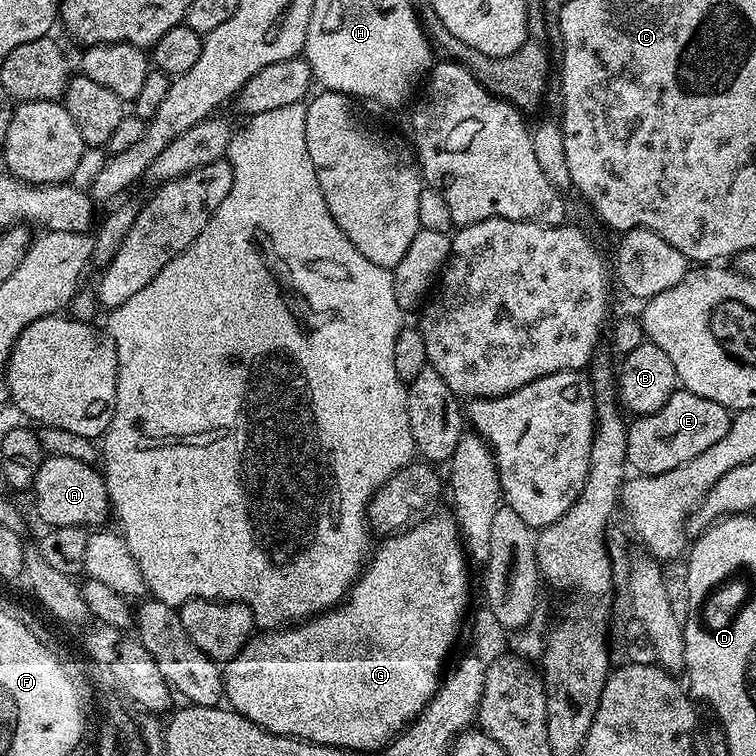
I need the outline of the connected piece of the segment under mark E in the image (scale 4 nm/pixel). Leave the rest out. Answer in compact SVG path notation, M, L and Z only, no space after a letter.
M678 390L658 410L649 416L637 416L628 424L626 450L628 462L639 475L653 476L666 474L666 470L674 470L674 466L682 466L682 462L690 462L690 458L698 458L702 450L719 442L726 430L730 430L733 413L718 402L710 402L710 398L698 398L698 394L690 394Z

